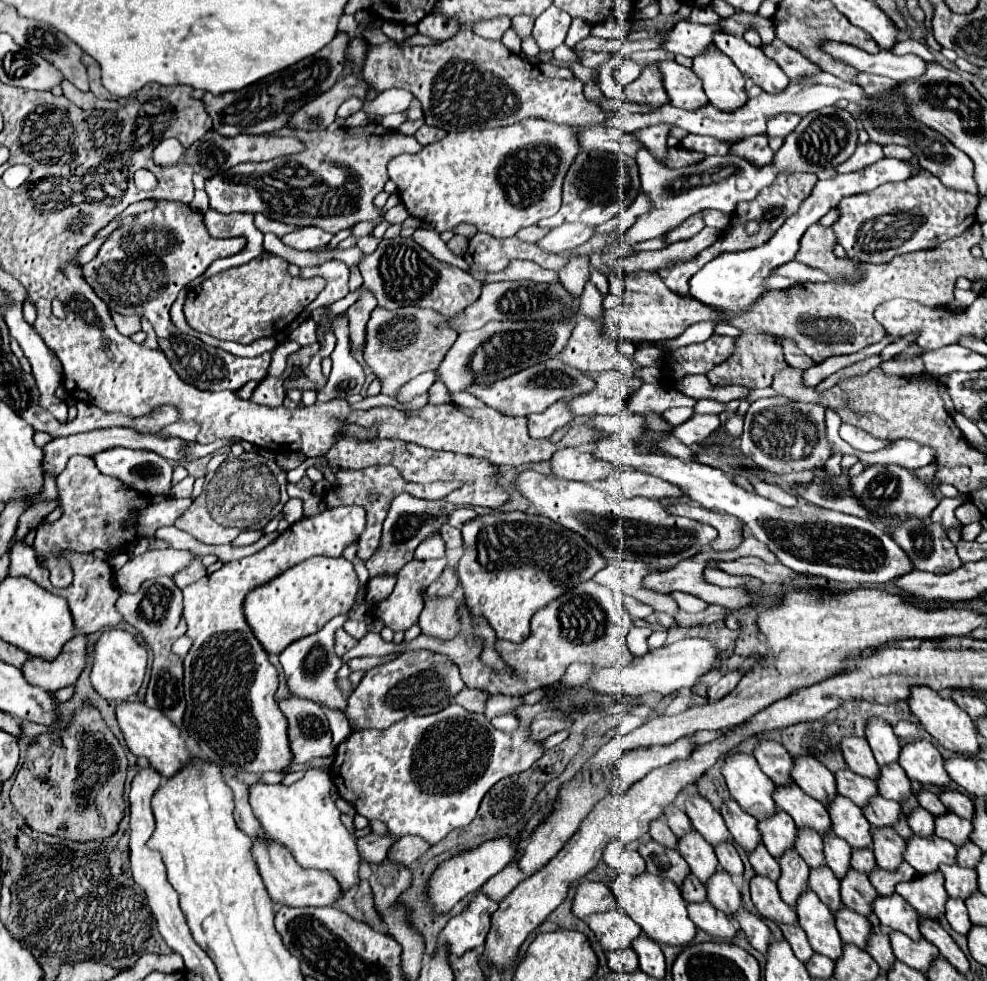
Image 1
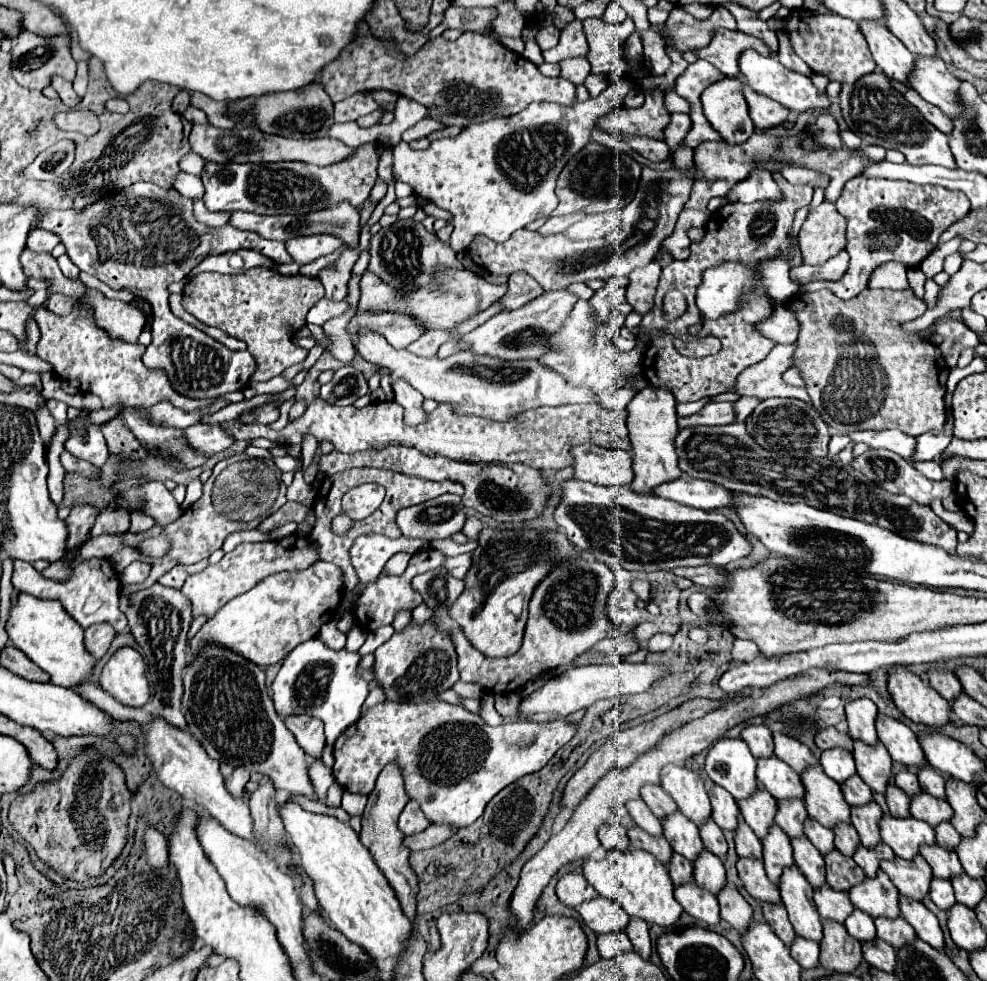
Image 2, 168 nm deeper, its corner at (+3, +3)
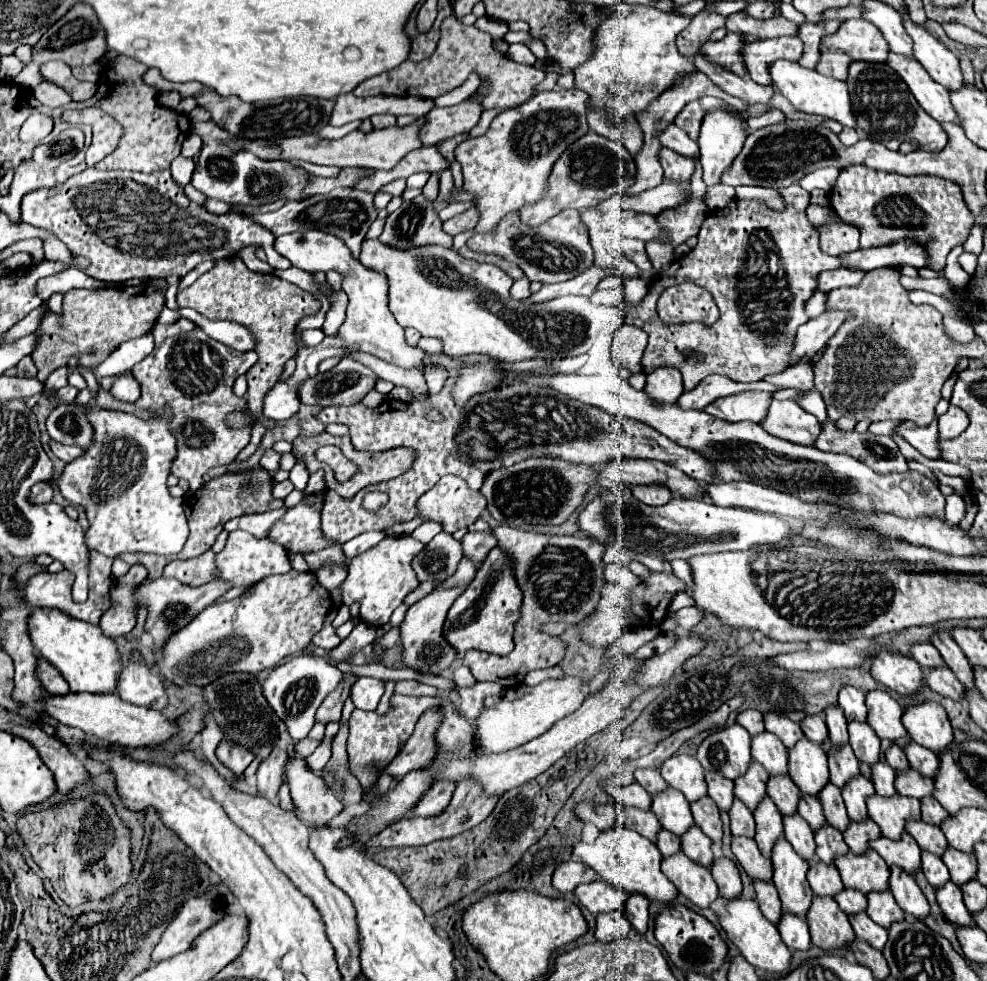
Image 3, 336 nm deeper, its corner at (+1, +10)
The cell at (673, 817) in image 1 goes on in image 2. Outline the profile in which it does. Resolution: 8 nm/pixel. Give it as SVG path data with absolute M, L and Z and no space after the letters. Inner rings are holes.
M644 785L640 789L640 795L644 799L644 803L650 807L650 811L658 817L658 819L664 819L666 815L674 813L678 807L676 803L670 799L670 795L666 795L662 791L660 785Z

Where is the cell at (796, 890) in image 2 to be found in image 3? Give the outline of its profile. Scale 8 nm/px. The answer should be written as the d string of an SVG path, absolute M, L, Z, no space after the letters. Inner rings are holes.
M780 838L772 850L774 864L774 886L778 888L784 912L806 918L806 912L812 904L812 890L806 880L808 862L802 860L786 838Z

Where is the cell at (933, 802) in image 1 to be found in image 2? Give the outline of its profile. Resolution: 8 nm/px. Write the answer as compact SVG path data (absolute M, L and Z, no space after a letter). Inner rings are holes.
M902 769L894 775L894 783L906 793L906 795L916 795L920 793L920 787L918 787L918 779L916 775L910 771L910 769Z

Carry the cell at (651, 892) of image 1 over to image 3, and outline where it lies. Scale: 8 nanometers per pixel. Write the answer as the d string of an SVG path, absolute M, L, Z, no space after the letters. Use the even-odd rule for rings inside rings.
M622 824L608 832L600 832L600 836L592 844L578 842L574 846L574 858L582 860L604 882L608 882L614 888L624 890L628 896L640 894L640 896L646 896L648 900L660 902L660 904L670 904L678 896L678 890L674 888L674 884L660 870L660 864L662 864L660 850L648 838L632 832L630 828L626 828Z

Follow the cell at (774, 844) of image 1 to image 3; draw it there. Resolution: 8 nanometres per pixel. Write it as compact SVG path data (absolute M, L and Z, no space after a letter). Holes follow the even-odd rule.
M752 762L748 772L734 780L734 796L742 800L748 806L748 810L754 810L760 804L760 800L766 798L766 782L768 772L760 768L758 762Z

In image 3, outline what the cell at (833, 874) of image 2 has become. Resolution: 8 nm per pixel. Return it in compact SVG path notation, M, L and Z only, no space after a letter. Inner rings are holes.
M830 824L816 830L814 836L816 836L816 854L826 864L834 864L836 856L846 856L850 852L850 848L844 844L842 834Z

